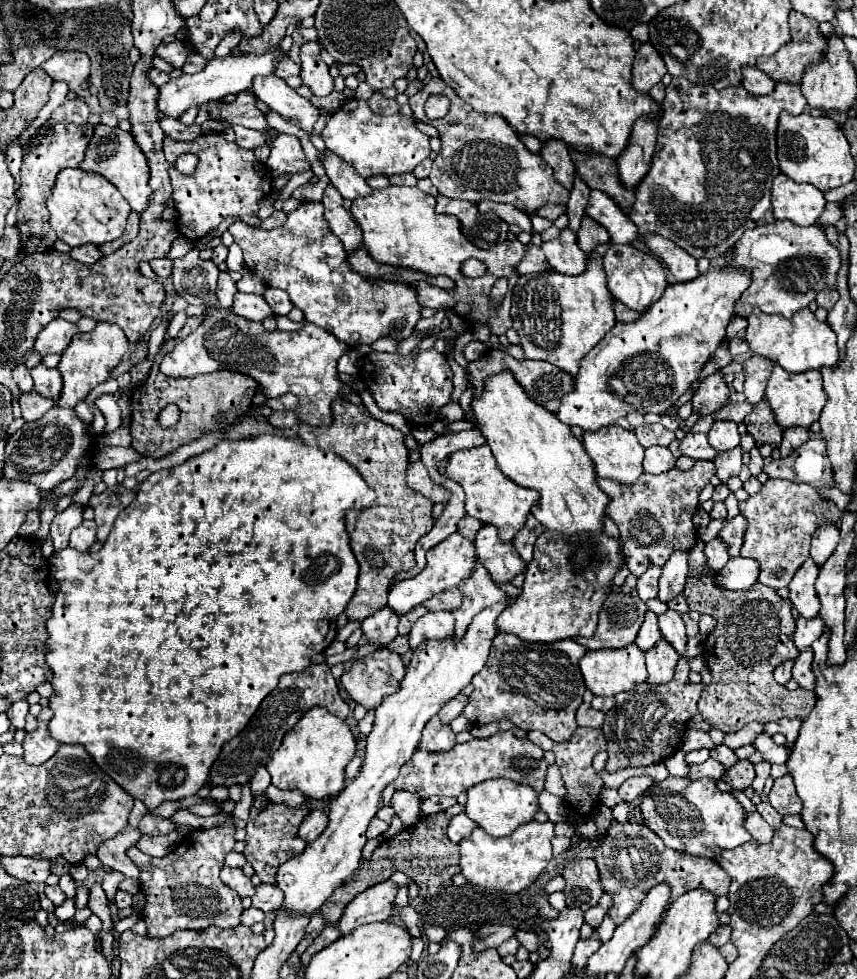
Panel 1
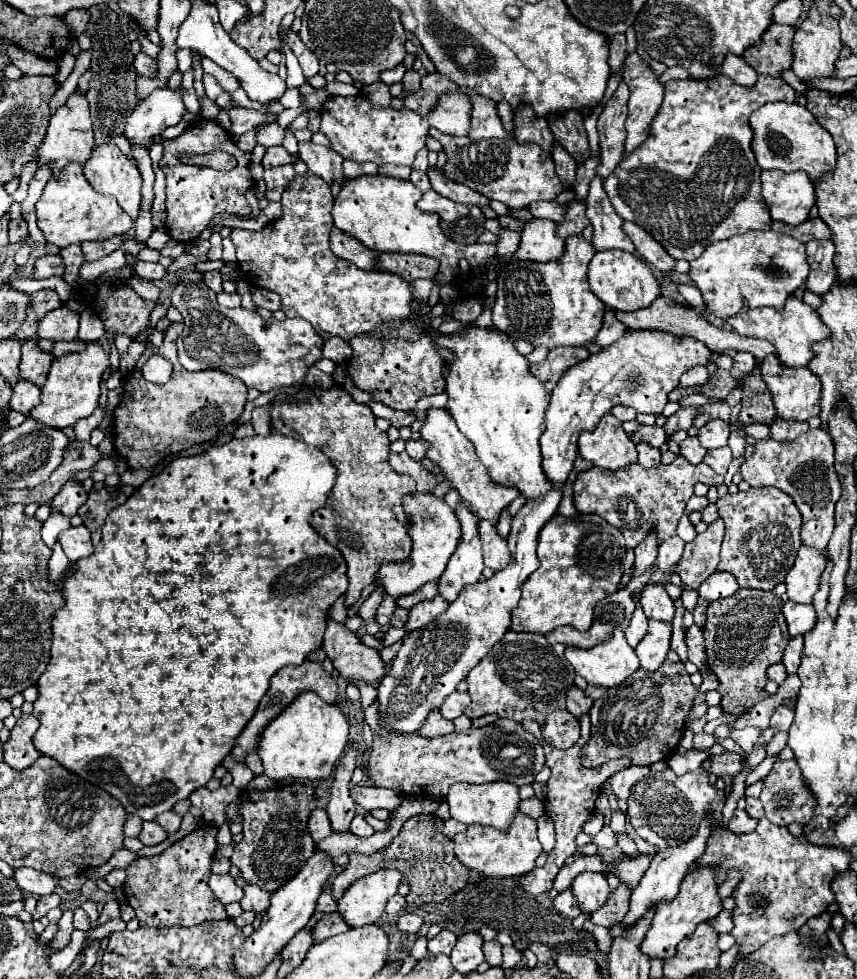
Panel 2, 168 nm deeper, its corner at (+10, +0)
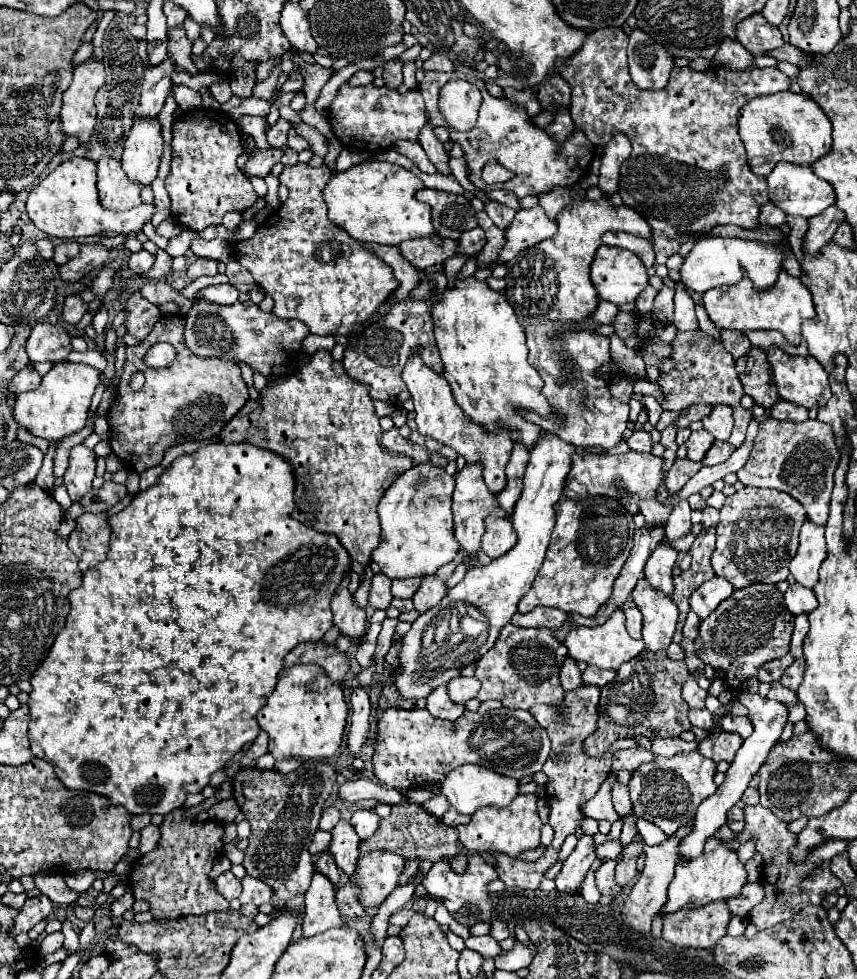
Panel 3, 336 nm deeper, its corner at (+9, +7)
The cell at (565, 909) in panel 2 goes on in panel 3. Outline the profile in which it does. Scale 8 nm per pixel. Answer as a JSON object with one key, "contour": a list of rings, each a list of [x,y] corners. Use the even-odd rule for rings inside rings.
{"contour":[[[580,835],[576,849],[570,853],[570,857],[564,861],[562,871],[558,873],[556,881],[556,889],[560,893],[570,893],[570,895],[578,895],[582,881],[586,879],[586,873],[590,869],[590,865],[594,863],[596,855],[594,855],[594,843],[590,835]]]}

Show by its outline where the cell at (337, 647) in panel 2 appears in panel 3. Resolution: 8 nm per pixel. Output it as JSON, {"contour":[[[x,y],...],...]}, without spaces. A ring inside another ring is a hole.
{"contour":[[[342,579],[332,597],[332,613],[334,627],[338,627],[340,635],[348,637],[352,643],[358,643],[360,637],[366,633],[366,611],[356,607],[348,591],[348,579]]]}

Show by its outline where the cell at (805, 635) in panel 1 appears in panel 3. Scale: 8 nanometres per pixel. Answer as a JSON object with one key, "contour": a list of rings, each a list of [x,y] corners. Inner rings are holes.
{"contour":[[[798,583],[788,587],[788,591],[784,593],[784,603],[786,603],[786,607],[788,607],[788,611],[792,615],[810,613],[810,611],[814,611],[818,607],[818,601],[816,601],[812,589],[800,587]]]}

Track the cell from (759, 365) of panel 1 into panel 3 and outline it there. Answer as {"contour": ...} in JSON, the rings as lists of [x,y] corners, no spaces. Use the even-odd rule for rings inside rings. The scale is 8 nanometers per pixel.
{"contour":[[[722,331],[722,345],[734,359],[740,359],[752,347],[742,331]]]}

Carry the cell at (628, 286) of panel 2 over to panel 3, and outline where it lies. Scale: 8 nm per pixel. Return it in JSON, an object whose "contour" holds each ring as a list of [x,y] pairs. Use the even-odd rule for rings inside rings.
{"contour":[[[606,245],[596,251],[590,279],[600,299],[618,307],[636,301],[640,291],[648,285],[646,267],[632,251]]]}

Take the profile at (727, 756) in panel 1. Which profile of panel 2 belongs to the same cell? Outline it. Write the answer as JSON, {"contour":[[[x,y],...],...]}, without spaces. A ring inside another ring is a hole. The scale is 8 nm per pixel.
{"contour":[[[701,732],[701,734],[695,734],[695,750],[701,750],[701,752],[707,752],[713,744],[715,744],[715,738],[711,736],[711,734],[705,734],[705,732]]]}

